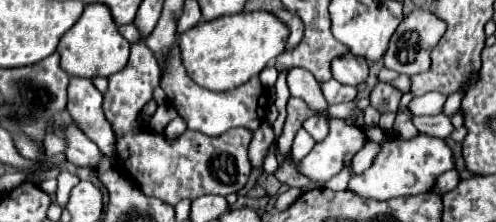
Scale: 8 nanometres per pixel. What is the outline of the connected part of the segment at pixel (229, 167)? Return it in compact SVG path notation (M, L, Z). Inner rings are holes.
M145 38L139 44L131 46L129 62L123 70L109 76L109 88L103 100L103 112L107 122L115 132L117 148L117 166L123 174L131 174L139 190L147 196L155 196L171 206L179 200L195 200L203 194L229 196L239 192L249 178L251 166L247 158L247 146L253 138L253 132L247 128L235 128L221 136L205 136L197 130L185 130L179 138L169 140L165 132L157 134L147 126L139 126L141 106L153 98L153 90L161 82L161 68L153 62L153 54L145 46ZM139 92L151 92L143 96Z

